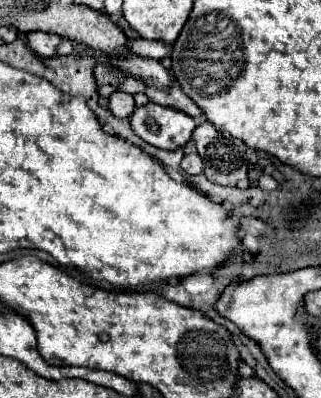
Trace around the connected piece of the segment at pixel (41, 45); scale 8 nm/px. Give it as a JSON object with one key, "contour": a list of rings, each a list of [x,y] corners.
{"contour":[[[33,31],[27,35],[27,43],[29,47],[41,55],[41,57],[53,57],[55,55],[55,49],[57,45],[61,43],[63,39],[59,35],[53,35],[53,33],[43,33],[43,31]]]}

